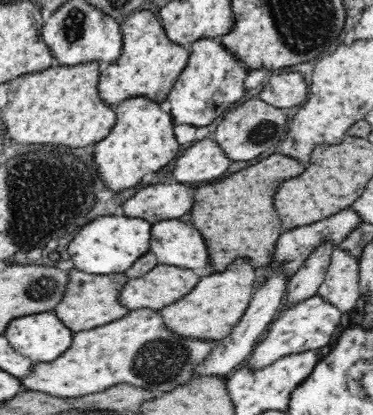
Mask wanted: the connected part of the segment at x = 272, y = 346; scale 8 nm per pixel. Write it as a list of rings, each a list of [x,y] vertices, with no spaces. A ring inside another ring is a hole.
[[[318,295],[304,301],[298,301],[296,305],[287,305],[282,310],[281,315],[271,325],[268,325],[271,328],[267,333],[266,339],[252,349],[247,366],[241,368],[255,370],[265,365],[270,365],[270,363],[274,363],[281,357],[312,351],[320,349],[324,345],[329,345],[328,343],[334,339],[336,331],[340,329],[340,323],[342,323],[342,312],[340,309],[332,306],[330,302],[320,298]]]

